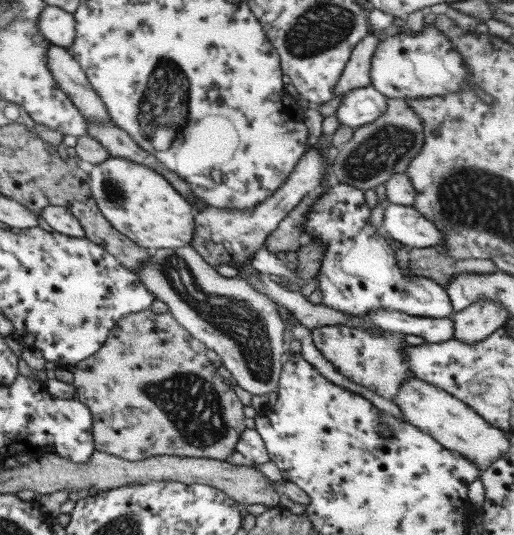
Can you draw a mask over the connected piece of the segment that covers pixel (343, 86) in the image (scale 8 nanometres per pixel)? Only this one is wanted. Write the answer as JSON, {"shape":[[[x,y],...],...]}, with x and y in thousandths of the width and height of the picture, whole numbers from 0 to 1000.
{"shape":[[[718,62],[683,95],[679,116],[650,163],[650,179],[669,178],[683,168],[722,161],[720,133],[726,103],[741,75]]]}

